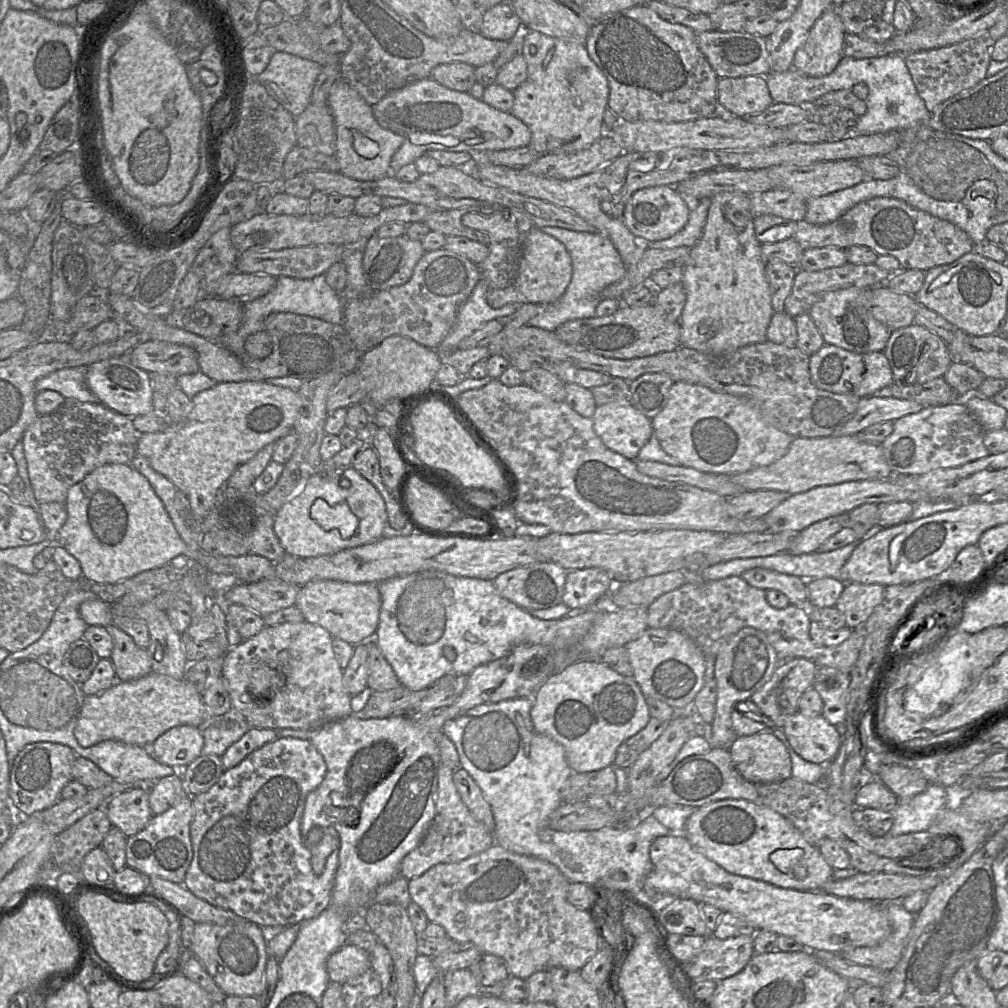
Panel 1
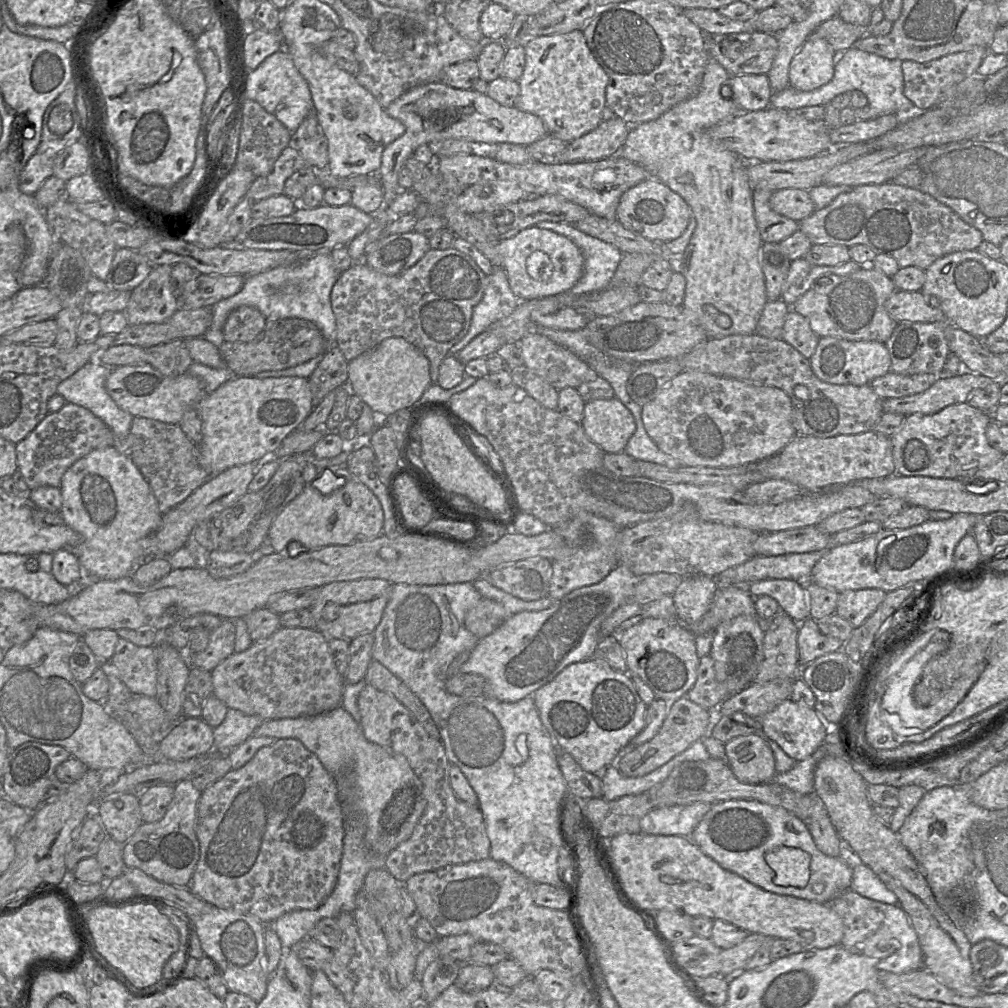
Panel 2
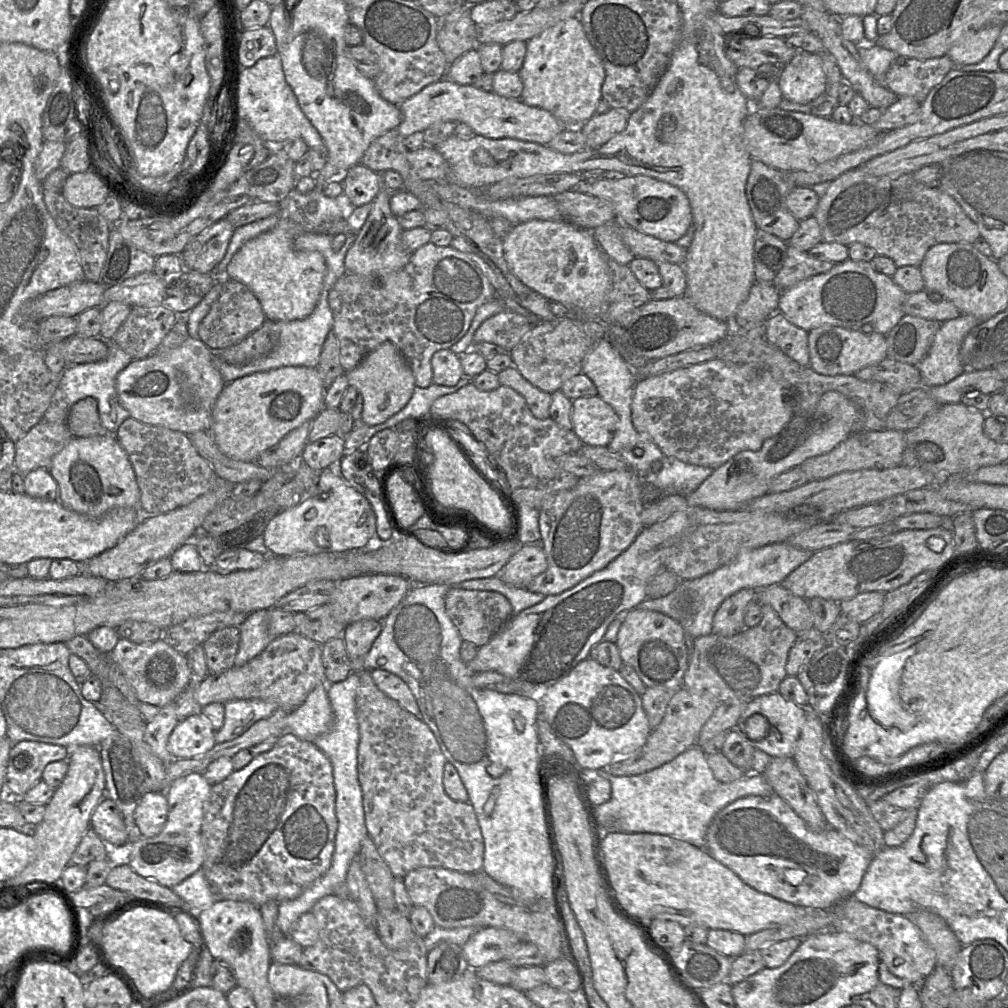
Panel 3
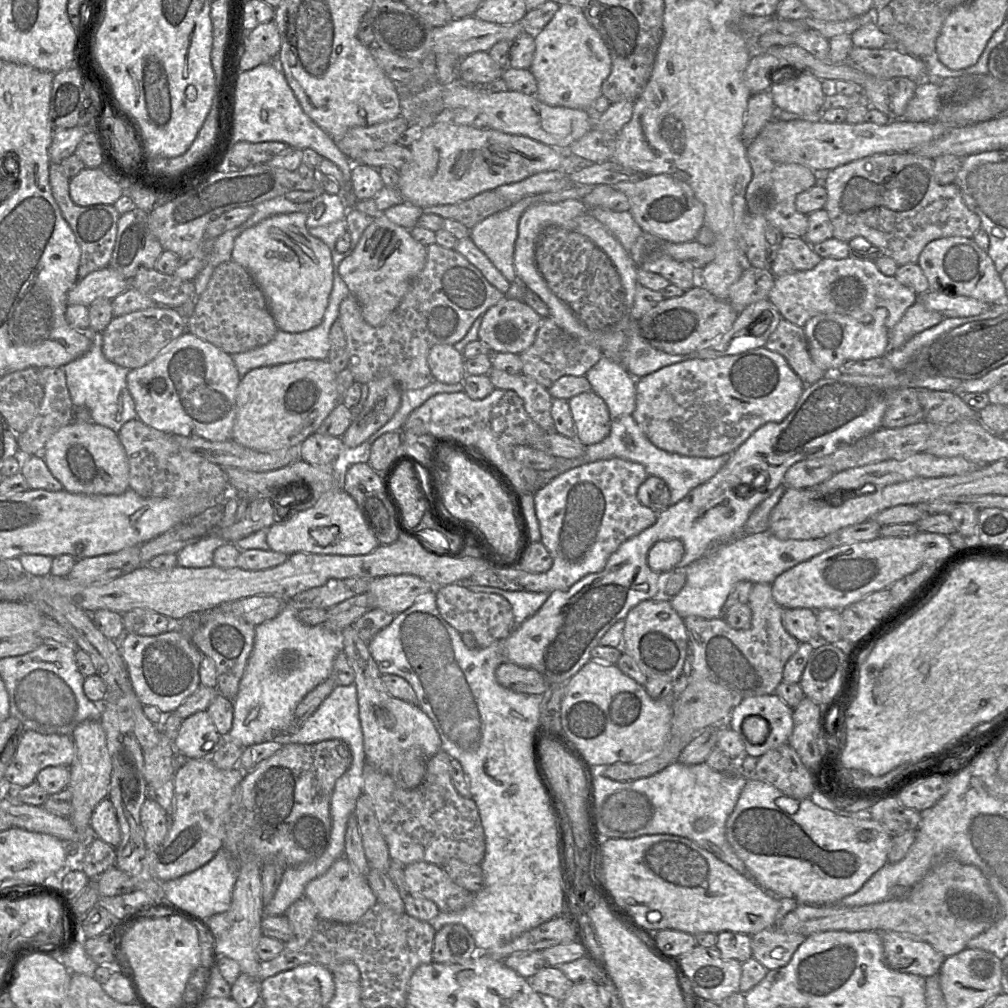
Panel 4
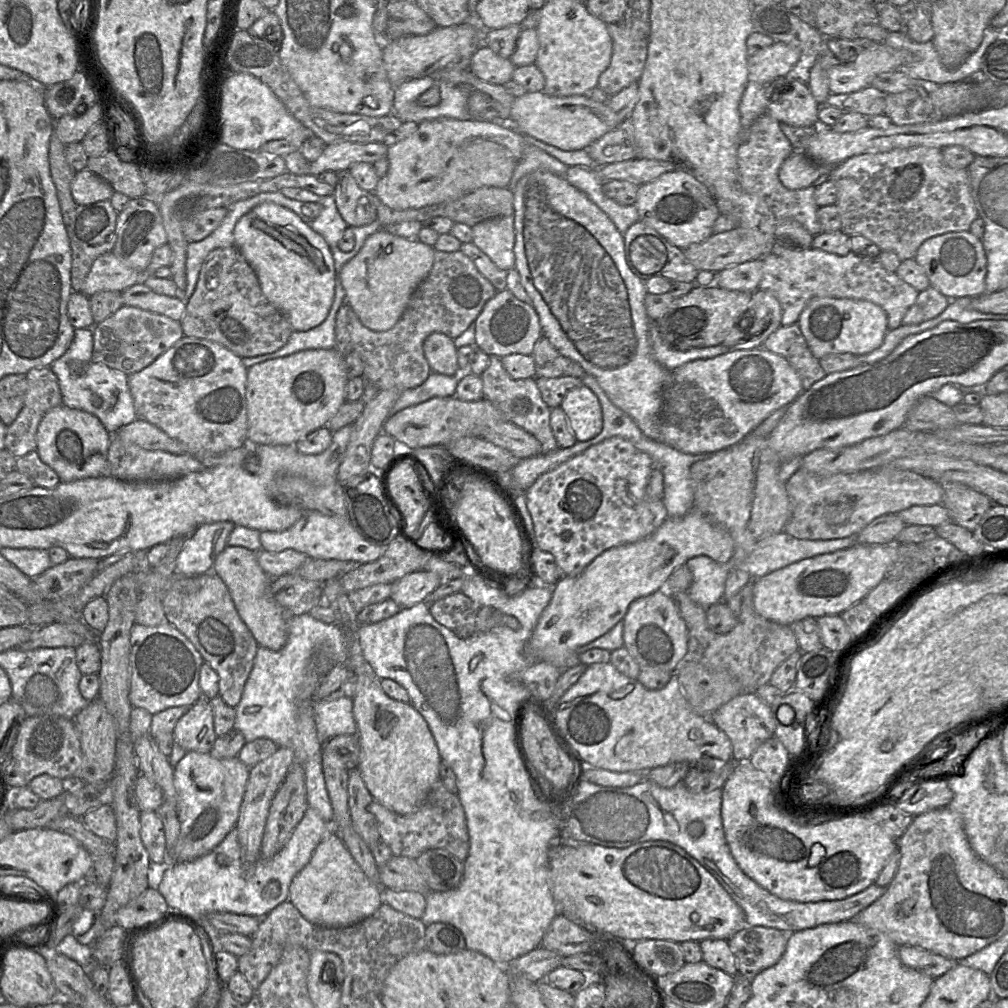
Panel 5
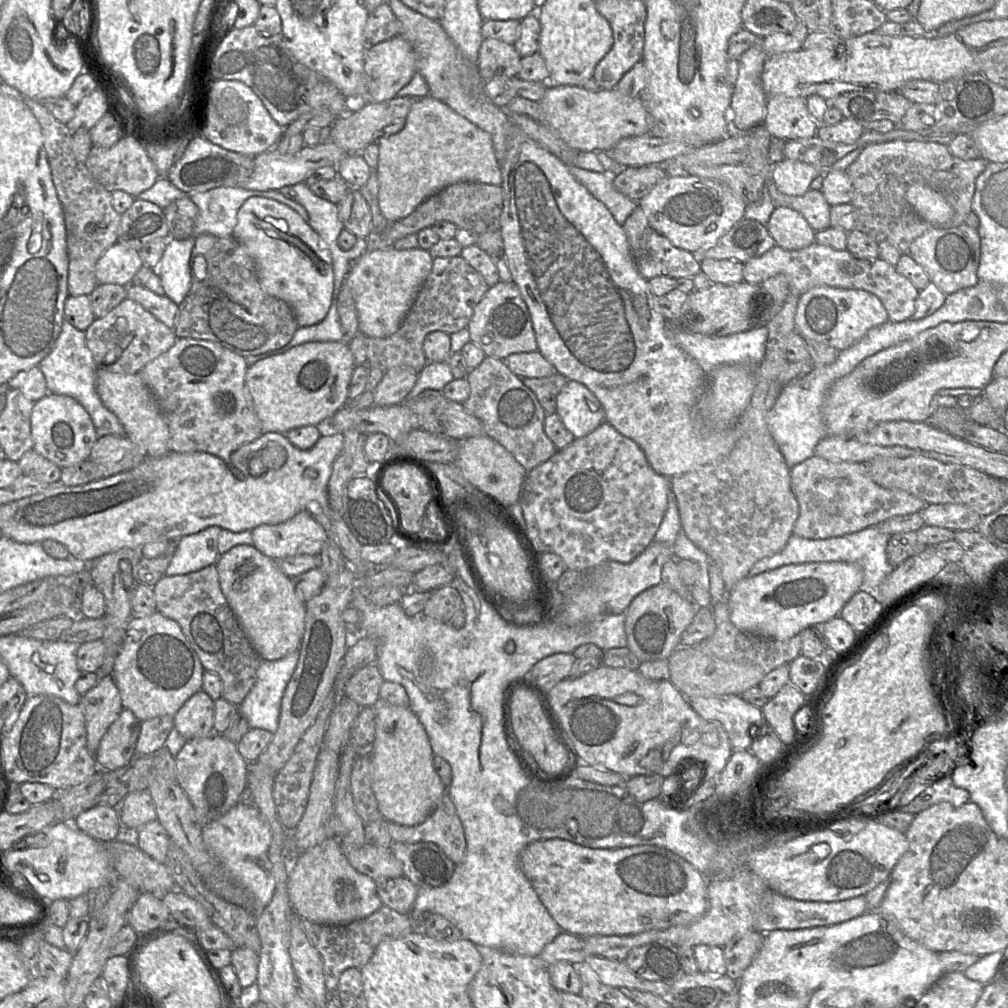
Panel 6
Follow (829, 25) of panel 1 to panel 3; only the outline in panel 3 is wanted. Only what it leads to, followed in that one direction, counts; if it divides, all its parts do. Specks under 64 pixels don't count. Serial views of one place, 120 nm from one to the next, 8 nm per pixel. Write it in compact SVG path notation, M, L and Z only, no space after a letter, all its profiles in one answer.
M798 51L793 59L783 66L777 82L783 98L797 104L807 104L826 93L828 84L820 53Z

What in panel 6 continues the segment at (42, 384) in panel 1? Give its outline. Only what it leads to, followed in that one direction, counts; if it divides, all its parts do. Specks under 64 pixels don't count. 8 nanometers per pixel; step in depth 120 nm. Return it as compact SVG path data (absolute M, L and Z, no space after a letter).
M65 320L53 349L38 366L45 376L49 393L70 396L84 407L91 417L98 438L105 435L125 436L124 427L118 417L102 403L96 391L98 366L87 347L85 331L75 328Z

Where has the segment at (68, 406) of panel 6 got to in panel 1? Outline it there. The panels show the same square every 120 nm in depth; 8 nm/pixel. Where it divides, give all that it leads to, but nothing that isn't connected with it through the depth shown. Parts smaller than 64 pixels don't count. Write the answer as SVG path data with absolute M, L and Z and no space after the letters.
M105 464L68 490L66 498L67 520L57 534L57 544L65 548L79 563L82 577L99 584L115 584L142 572L170 565L179 555L186 556L191 564L205 571L217 565L232 568L239 583L256 583L275 576L276 565L265 557L255 554L244 556L214 557L202 550L192 550L182 540L169 514L155 490L137 469L128 464Z

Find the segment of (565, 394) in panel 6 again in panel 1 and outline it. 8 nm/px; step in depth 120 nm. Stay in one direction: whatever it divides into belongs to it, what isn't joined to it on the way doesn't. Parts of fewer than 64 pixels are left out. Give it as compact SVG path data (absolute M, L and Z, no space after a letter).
M630 403L597 405L593 416L593 429L610 450L630 459L637 459L640 449L653 434L652 422Z

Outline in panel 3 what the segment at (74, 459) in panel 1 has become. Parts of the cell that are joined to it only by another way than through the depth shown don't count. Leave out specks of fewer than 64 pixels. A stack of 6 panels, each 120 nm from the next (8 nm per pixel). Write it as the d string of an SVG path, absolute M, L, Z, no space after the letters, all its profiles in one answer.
M41 420L16 442L15 471L21 475L38 469L49 469L53 457L74 437L67 424Z

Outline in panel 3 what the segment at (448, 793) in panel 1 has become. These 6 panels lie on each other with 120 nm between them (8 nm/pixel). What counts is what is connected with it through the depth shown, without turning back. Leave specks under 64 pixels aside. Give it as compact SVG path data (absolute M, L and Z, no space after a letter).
M364 669L359 673L360 683L356 691L356 716L359 724L359 745L357 756L358 780L361 787L365 825L382 859L388 865L394 877L403 878L411 870L428 867L444 868L461 873L476 873L482 870L484 858L484 840L473 806L469 802L452 800L445 792L443 772L446 759L441 748L427 724L402 708L399 703L383 693L374 683L370 671Z

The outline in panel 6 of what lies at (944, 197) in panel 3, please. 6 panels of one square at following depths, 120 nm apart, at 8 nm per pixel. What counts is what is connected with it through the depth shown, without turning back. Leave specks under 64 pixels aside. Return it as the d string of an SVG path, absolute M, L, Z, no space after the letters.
M894 140L869 144L846 170L853 185L850 203L856 210L854 229L869 235L878 243L891 243L901 254L909 254L913 241L932 227L907 202L909 185L924 183L942 194L953 207L954 216L940 227L957 227L964 224L972 212L976 179L987 163L982 157L972 160L957 158L950 153L947 145L934 142Z

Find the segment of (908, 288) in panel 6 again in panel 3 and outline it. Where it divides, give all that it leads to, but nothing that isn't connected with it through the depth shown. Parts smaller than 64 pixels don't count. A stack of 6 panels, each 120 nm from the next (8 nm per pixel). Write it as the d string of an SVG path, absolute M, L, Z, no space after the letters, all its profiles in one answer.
M848 259L835 264L828 272L805 279L781 292L778 311L789 322L807 332L822 325L832 325L861 332L877 332L886 336L906 315L904 303L907 295L892 277L878 272L871 262Z

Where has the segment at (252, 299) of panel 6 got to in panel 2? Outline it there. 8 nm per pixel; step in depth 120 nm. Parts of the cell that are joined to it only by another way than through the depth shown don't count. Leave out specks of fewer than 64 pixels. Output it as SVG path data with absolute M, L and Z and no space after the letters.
M240 306L233 310L222 329L223 338L228 342L250 342L264 330L266 319L251 306Z

